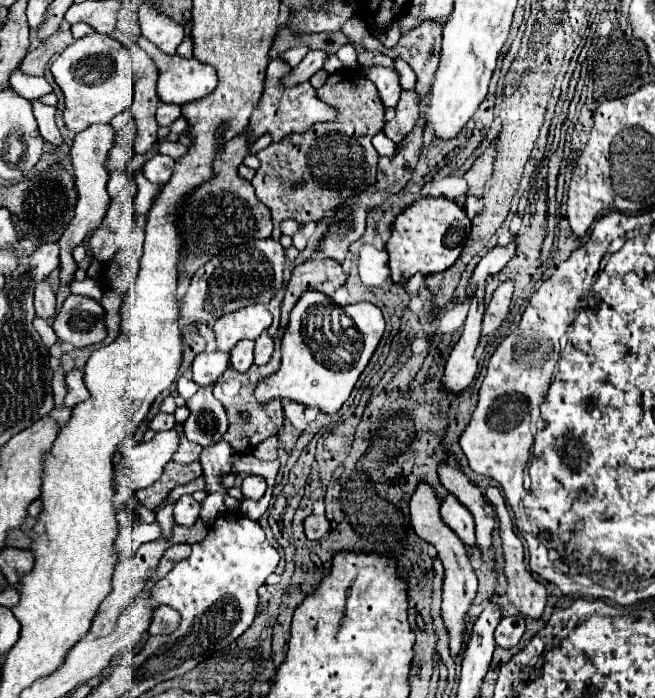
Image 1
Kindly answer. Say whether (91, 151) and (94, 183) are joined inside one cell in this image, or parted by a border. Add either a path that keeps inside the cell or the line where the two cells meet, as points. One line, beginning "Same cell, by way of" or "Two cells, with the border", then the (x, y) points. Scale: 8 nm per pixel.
Same cell, by way of (92, 168)

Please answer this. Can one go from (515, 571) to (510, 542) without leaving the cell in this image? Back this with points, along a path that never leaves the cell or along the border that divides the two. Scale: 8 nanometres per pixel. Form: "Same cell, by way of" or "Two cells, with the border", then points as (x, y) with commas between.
Same cell, by way of (511, 558)

